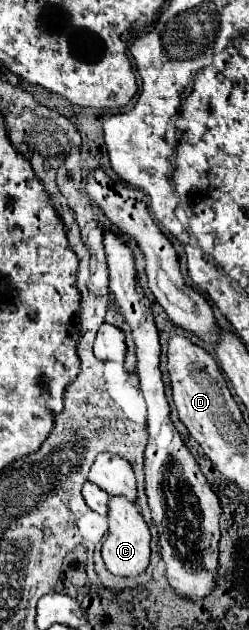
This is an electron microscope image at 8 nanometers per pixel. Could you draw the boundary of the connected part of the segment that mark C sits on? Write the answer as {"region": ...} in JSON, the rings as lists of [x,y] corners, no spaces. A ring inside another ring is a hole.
{"region":[[[111,496],[107,520],[109,520],[109,534],[101,548],[107,570],[115,576],[129,576],[129,578],[139,576],[149,564],[149,542],[151,542],[151,532],[139,512],[139,506],[123,496]]]}

